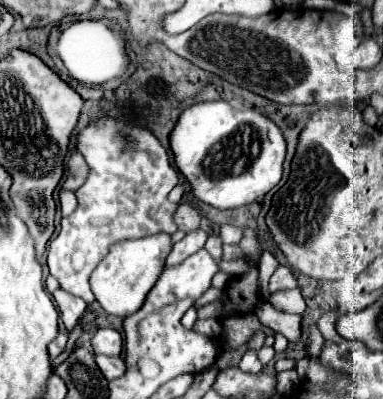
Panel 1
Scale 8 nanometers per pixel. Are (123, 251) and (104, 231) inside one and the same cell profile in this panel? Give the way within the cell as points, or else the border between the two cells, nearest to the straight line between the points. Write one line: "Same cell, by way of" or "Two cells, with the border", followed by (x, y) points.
Two cells, with the border (96, 300), (90, 286), (90, 276), (97, 268), (97, 265), (108, 255), (110, 248), (115, 243), (148, 237), (157, 233), (170, 234)

